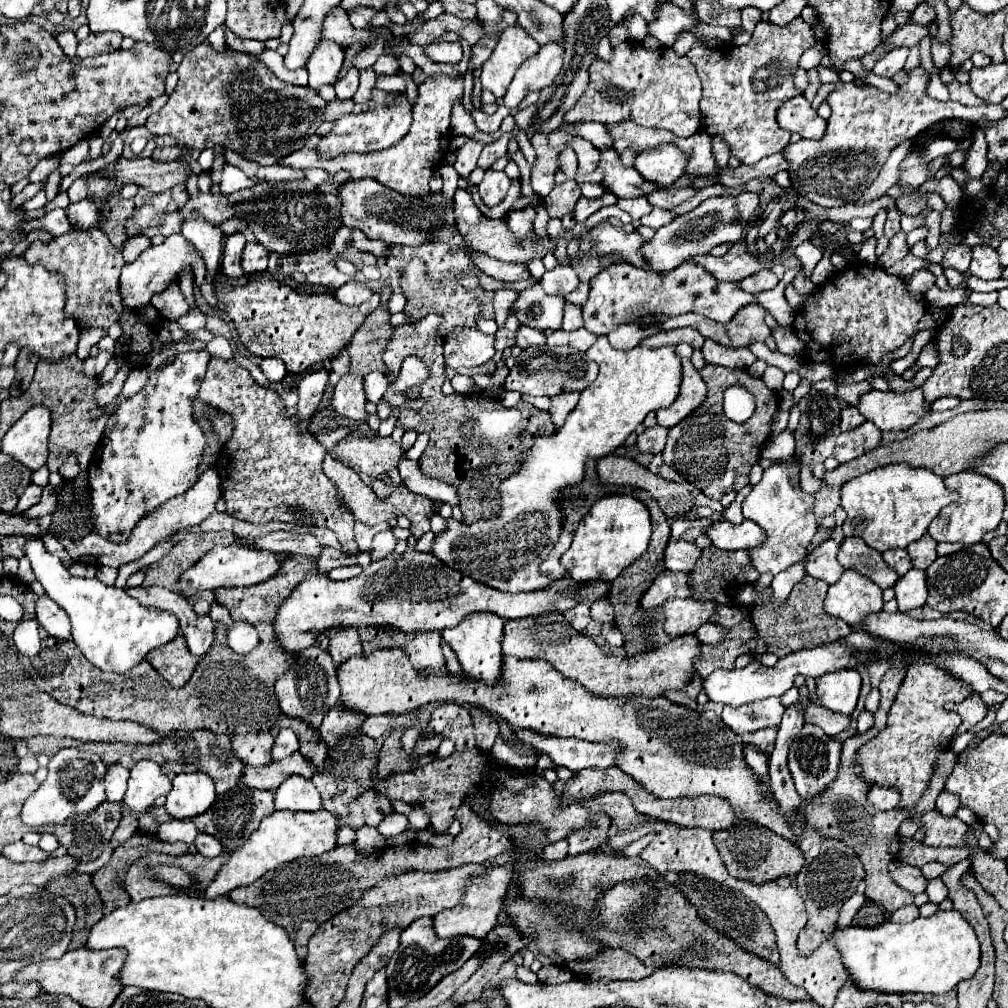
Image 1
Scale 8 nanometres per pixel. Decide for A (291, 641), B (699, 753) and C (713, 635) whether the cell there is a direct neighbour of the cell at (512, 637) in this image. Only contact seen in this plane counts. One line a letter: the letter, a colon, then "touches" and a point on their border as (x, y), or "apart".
A: touches (535, 616)
B: touches (580, 682)
C: touches (697, 638)

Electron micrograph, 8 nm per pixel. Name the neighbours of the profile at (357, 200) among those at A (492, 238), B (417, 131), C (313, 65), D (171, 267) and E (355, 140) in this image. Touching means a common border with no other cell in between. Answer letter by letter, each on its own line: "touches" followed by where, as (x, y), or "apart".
A: touches (454, 218)
B: touches (390, 188)
C: apart
D: apart
E: apart

